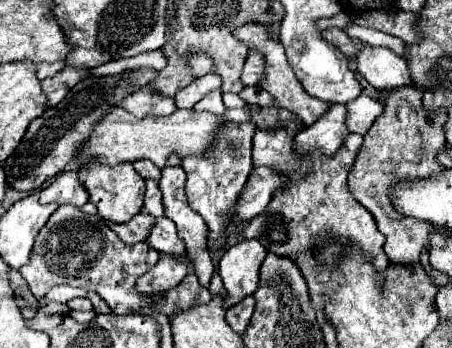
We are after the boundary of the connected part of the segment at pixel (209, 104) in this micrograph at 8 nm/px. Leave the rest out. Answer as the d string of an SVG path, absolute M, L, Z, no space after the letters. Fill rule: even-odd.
M221 90L209 92L201 102L195 104L197 112L213 112L215 116L221 116L225 112L225 104L221 100Z

